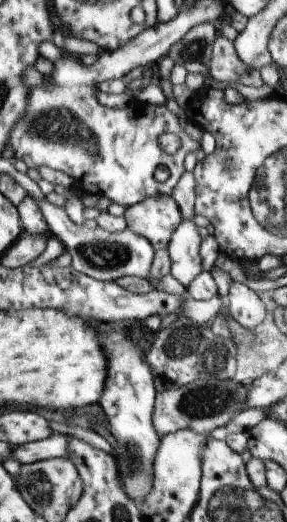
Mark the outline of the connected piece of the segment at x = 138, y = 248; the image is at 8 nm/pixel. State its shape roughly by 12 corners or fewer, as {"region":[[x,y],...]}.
{"region":[[36,201],[47,226],[87,277],[146,279],[185,297],[168,273],[150,277],[155,253],[127,228],[108,233],[70,222],[63,207]]}

